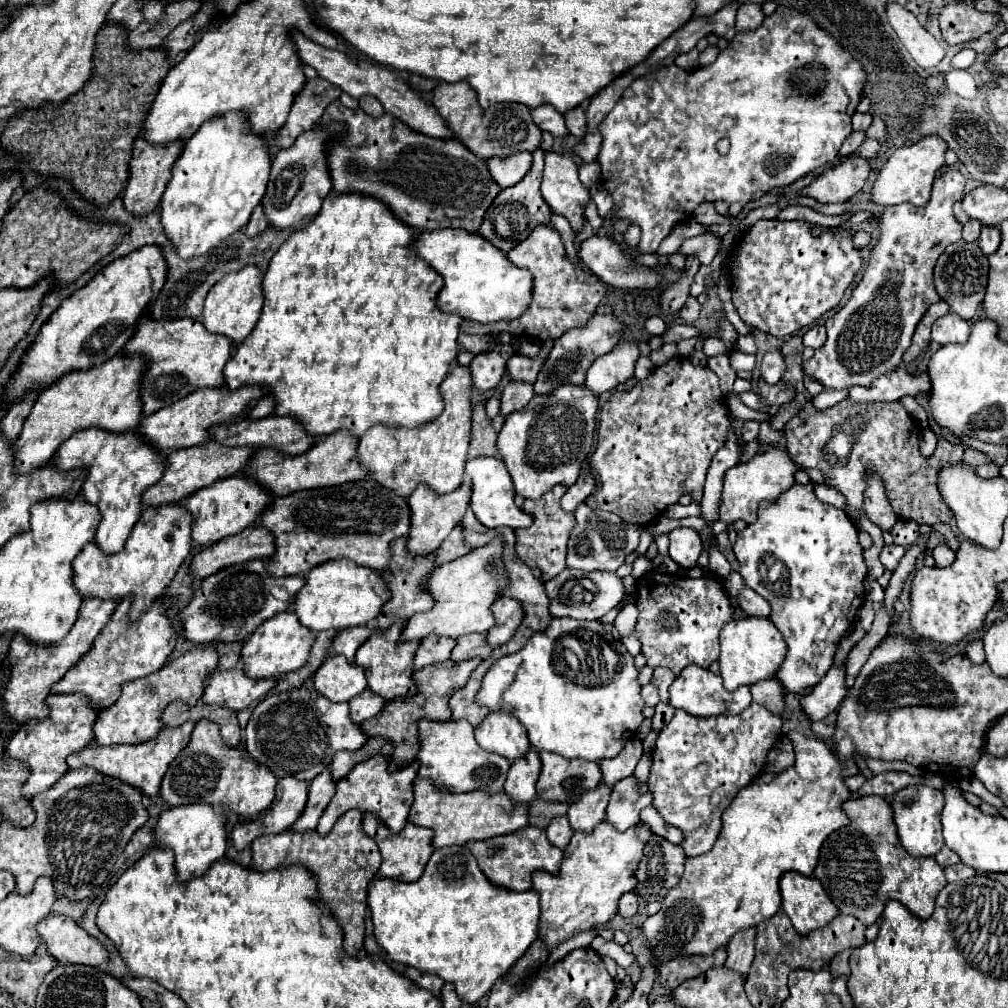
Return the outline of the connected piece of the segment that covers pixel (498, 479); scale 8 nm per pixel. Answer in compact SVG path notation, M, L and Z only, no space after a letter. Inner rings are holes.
M496 457L470 459L466 463L466 473L470 475L470 479L474 483L474 491L472 491L472 499L470 499L470 509L474 511L474 515L478 517L480 523L484 523L490 529L494 529L494 527L522 529L522 527L530 527L532 525L534 517L524 513L514 503L514 485L510 481L510 473L508 473L508 469L506 469L502 459L496 459Z

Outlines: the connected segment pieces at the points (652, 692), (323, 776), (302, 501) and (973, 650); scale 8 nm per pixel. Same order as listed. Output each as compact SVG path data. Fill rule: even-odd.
M652 683L642 687L642 699L648 707L656 707L660 703L660 695L658 695L658 687L654 687Z
M324 769L314 781L310 781L310 795L308 795L306 809L290 829L296 829L296 831L316 829L318 819L326 809L326 805L330 803L330 799L334 797L334 793L336 793L336 781L330 777L330 771Z
M368 477L338 487L306 489L278 497L262 513L260 525L276 535L276 553L264 559L274 577L306 575L316 565L336 557L354 559L382 571L390 561L390 541L410 531L410 507L404 497L390 493L390 489Z
M976 639L976 641L970 641L966 645L966 655L970 657L972 663L982 663L984 661L984 649L982 649L982 641Z

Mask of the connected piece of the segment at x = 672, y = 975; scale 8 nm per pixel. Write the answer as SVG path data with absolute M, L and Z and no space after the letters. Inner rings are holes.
M726 947L718 949L718 953L710 957L678 957L678 961L666 961L666 965L658 969L658 979L664 989L674 991L682 981L698 977L706 969L722 965L724 961L726 961Z

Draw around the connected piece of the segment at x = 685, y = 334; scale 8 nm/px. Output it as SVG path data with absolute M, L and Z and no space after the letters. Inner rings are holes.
M670 325L668 333L662 335L666 343L670 341L680 341L680 339L690 339L690 337L698 337L700 329L694 325Z

